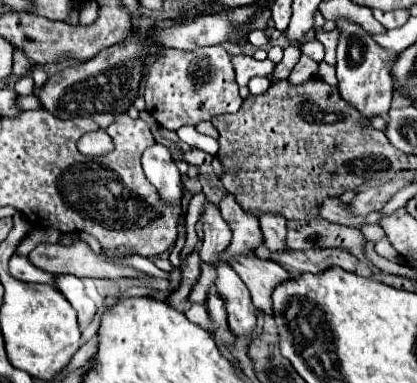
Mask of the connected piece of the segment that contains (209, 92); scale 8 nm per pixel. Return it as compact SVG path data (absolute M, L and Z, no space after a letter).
M221 45L197 51L163 49L161 55L163 57L149 67L145 85L147 111L161 127L177 131L181 125L195 125L199 121L209 121L215 115L239 111L243 99L235 81L231 55Z

